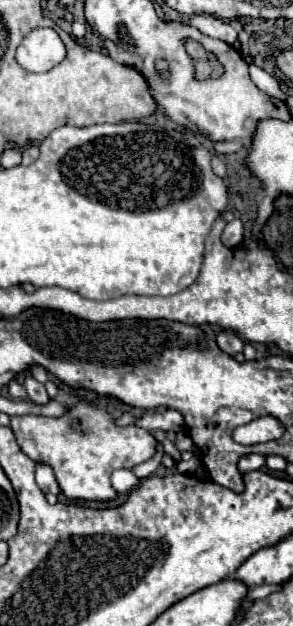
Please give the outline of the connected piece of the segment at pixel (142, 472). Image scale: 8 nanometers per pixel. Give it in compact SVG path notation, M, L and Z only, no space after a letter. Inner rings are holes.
M157 443L157 452L153 458L143 464L135 466L132 471L139 478L144 479L151 476L161 464L165 452L161 444Z

